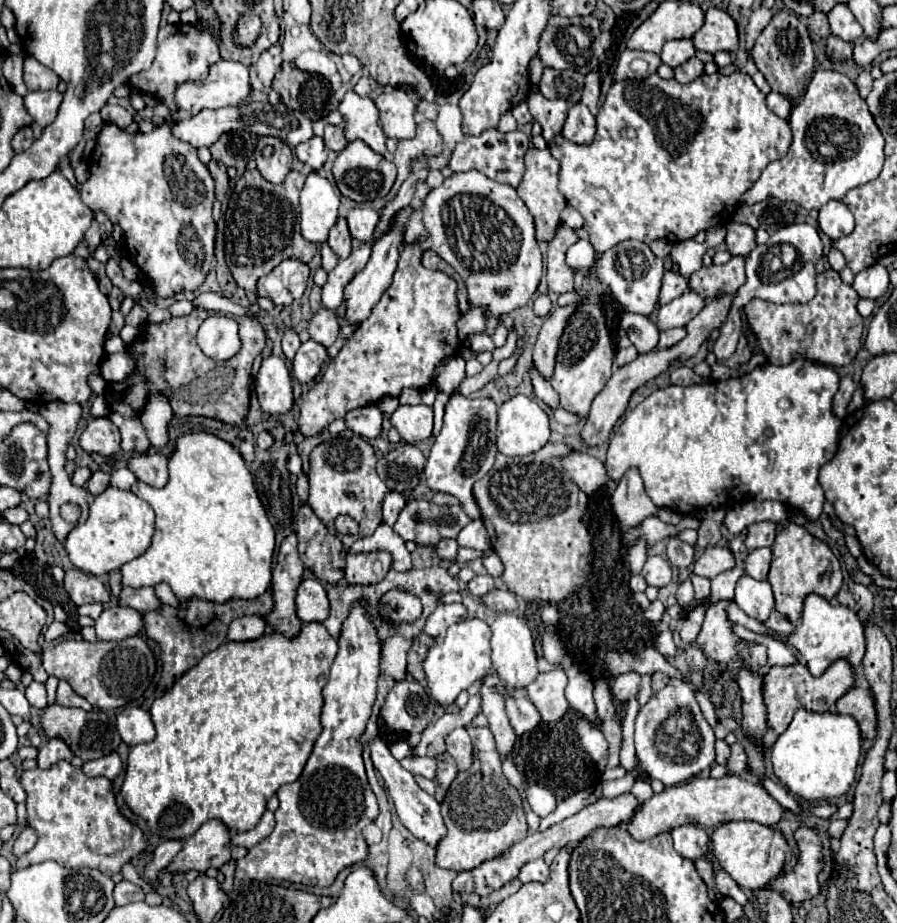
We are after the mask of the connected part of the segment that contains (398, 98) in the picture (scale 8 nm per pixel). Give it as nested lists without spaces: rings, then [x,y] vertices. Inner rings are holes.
[[[391,88],[377,96],[375,100],[383,124],[383,132],[389,138],[413,138],[415,134],[415,102],[413,98],[401,90]]]

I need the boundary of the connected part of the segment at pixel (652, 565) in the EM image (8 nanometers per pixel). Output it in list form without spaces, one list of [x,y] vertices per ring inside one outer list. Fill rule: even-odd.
[[[649,556],[643,570],[641,570],[641,574],[647,580],[647,584],[655,586],[655,588],[667,586],[671,582],[671,578],[673,578],[671,564],[663,556]]]

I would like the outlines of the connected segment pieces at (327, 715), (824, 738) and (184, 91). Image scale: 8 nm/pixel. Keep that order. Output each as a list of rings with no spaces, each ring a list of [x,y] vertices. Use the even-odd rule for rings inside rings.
[[[367,598],[355,600],[341,626],[341,634],[337,638],[339,652],[331,666],[329,682],[323,688],[323,698],[325,698],[325,704],[321,710],[323,732],[315,740],[313,752],[305,764],[303,774],[293,784],[285,784],[277,790],[279,808],[275,812],[275,820],[277,820],[275,830],[265,840],[261,840],[257,846],[253,846],[245,858],[237,860],[235,878],[287,880],[291,884],[323,888],[323,886],[331,886],[343,868],[363,862],[367,858],[367,844],[361,836],[361,828],[377,818],[379,808],[377,808],[375,794],[365,776],[359,738],[365,730],[365,724],[371,716],[371,706],[375,702],[379,658],[381,658],[381,640],[377,636],[377,628],[373,620],[367,616],[367,608],[369,608]]]
[[[799,708],[789,728],[777,738],[771,754],[775,776],[791,794],[803,800],[837,798],[849,790],[855,780],[857,762],[861,758],[861,730],[857,720],[835,710],[811,712]]]
[[[217,62],[215,66],[211,66],[209,70],[209,76],[203,80],[203,82],[185,82],[177,88],[175,92],[175,100],[177,100],[177,106],[185,112],[189,112],[191,116],[193,114],[199,114],[201,110],[205,108],[211,108],[211,110],[217,110],[217,108],[223,108],[223,106],[241,106],[243,100],[247,100],[251,94],[251,82],[249,82],[249,68],[243,66],[241,62]]]

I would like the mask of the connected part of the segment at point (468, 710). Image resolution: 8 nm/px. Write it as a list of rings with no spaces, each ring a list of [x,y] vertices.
[[[471,696],[467,706],[459,712],[453,712],[453,714],[443,714],[437,722],[429,724],[423,734],[421,734],[421,740],[413,746],[413,752],[411,756],[417,756],[417,758],[423,758],[423,756],[439,756],[445,752],[445,738],[451,730],[459,728],[459,726],[467,726],[471,722],[471,718],[475,714],[481,712],[481,700],[479,696]]]

